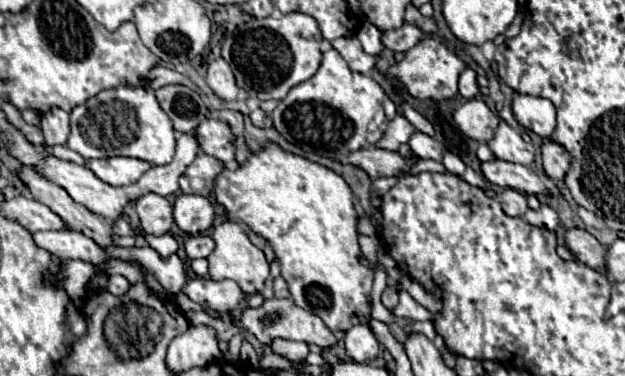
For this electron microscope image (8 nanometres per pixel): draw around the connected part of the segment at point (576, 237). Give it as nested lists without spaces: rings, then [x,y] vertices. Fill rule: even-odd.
[[[569,228],[565,232],[565,244],[573,252],[573,256],[587,264],[589,268],[597,272],[605,268],[605,246],[601,246],[597,238],[591,236],[587,230]]]

